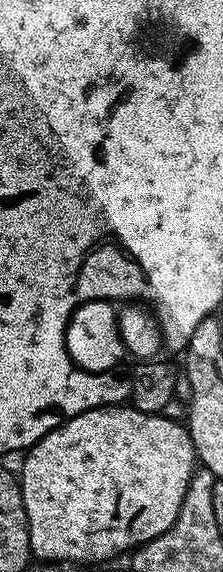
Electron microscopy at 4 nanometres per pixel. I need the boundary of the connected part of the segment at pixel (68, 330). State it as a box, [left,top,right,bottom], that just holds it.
[63,295,125,375]

